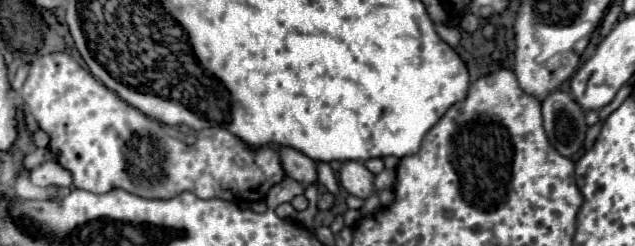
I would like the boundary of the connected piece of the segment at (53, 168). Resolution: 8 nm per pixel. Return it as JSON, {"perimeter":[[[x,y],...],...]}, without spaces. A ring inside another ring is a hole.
{"perimeter":[[[43,162],[31,170],[29,180],[35,186],[71,186],[71,174],[57,162]]]}

